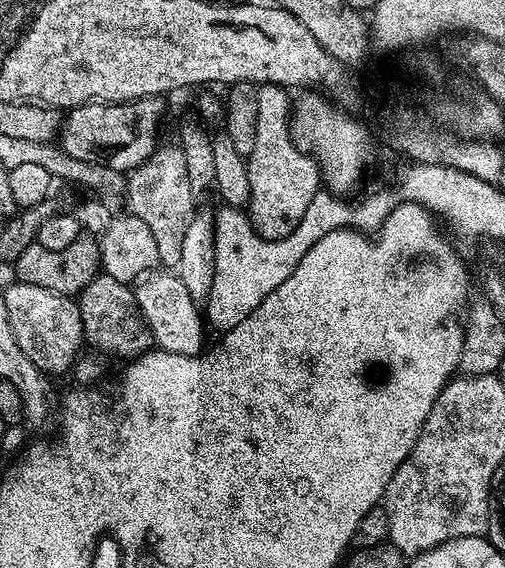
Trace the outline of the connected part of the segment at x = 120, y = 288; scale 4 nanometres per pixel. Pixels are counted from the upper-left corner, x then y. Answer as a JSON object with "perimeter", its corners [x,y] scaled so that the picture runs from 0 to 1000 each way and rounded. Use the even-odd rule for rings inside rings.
{"perimeter":[[[194,479],[188,489],[152,518],[160,555],[164,599],[198,623],[222,621],[228,629],[265,632],[301,613],[299,585],[275,553],[267,519],[257,500],[224,491],[224,484]],[[198,614],[198,616],[196,616]]]}

